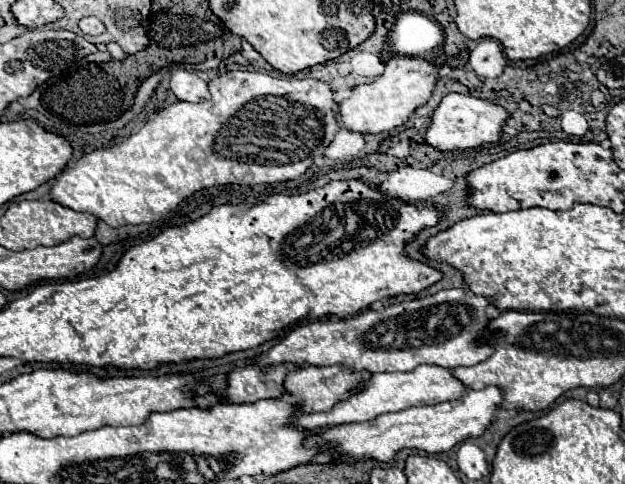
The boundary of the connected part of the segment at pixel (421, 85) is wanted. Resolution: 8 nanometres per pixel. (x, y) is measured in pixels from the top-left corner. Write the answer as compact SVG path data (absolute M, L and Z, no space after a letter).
M394 56L380 78L370 84L358 84L352 88L352 96L338 104L338 122L352 132L360 134L376 134L394 130L400 124L406 124L410 114L428 102L430 92L438 80L434 74L434 66L422 58L408 58L408 56Z

